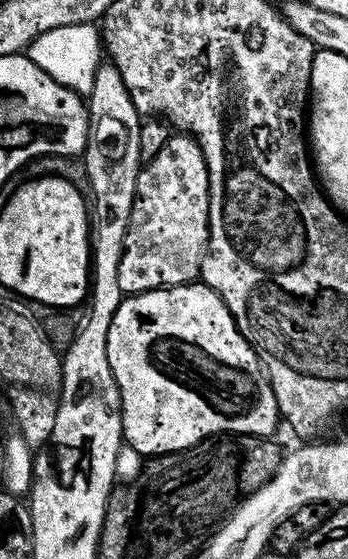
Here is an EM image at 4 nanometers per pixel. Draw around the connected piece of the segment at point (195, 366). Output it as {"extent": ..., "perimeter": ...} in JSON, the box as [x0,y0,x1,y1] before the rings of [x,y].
{"extent":[107,283,281,459],"perimeter":[[[202,283],[190,285],[168,285],[166,289],[151,289],[144,293],[124,296],[120,301],[113,319],[109,323],[107,336],[107,355],[109,367],[113,371],[113,379],[117,379],[121,411],[123,412],[123,439],[126,444],[133,446],[144,458],[154,459],[160,455],[182,454],[193,448],[199,441],[220,433],[244,433],[254,437],[271,437],[274,429],[281,425],[281,414],[277,407],[275,392],[270,385],[254,347],[244,339],[242,331],[235,326],[235,320],[225,303],[211,288]]]}

